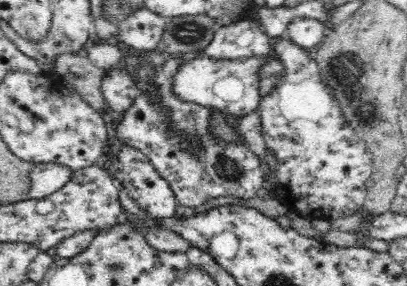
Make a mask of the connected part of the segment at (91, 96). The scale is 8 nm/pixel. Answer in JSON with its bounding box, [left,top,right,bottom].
[54,53,108,115]

